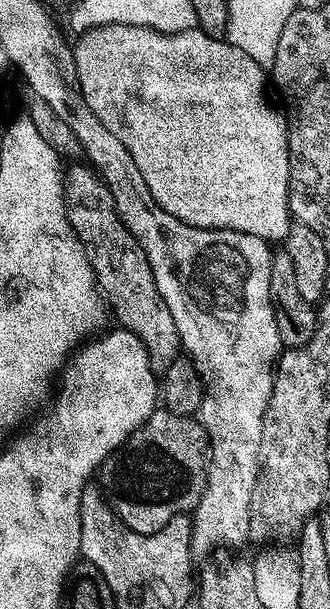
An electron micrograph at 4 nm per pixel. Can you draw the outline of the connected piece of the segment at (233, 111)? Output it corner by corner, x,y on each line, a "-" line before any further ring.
97,25
95,29
81,32
79,37
80,42
74,45
75,84
86,103
90,103
90,111
94,111
98,120
110,130
110,135
115,135
122,147
130,151
130,159
134,159
134,167
142,171
142,179
146,179
153,199
182,223
199,229
229,229
261,237
267,242
283,242
294,224
288,211
288,118
268,102
268,93
264,90
266,71
258,67
246,51
238,51
238,47
226,39
206,35
199,27
185,33
160,33
146,25

